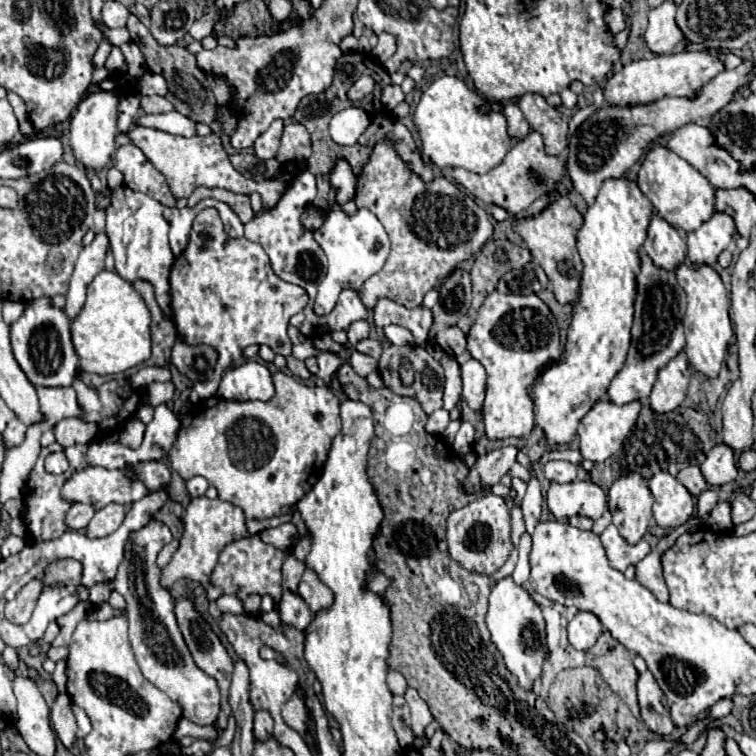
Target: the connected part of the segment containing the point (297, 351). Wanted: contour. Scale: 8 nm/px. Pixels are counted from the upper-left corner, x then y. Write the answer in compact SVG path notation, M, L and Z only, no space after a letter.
M309 339L293 347L293 357L295 357L295 359L307 359L307 357L311 357L313 353L319 353L319 351L315 349L315 345L313 345Z

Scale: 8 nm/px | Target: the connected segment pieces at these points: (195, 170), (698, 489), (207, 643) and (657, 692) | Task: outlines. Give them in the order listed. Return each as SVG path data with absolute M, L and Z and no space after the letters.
M133 127L129 131L129 137L147 155L147 159L155 165L155 169L165 177L175 199L181 199L181 197L187 199L193 193L193 189L197 189L197 187L219 187L219 189L227 189L227 191L233 191L239 195L259 193L263 207L271 209L277 205L277 201L287 191L291 181L305 169L303 163L299 163L299 161L287 161L281 165L279 177L265 179L265 181L257 183L257 181L245 179L239 171L233 169L233 165L229 163L229 155L225 153L225 149L221 145L221 139L213 133L207 137L199 137L199 135L179 137L179 135L171 135L171 133L149 129L149 127Z
M691 465L691 467L685 467L677 473L677 479L687 487L687 491L691 491L691 495L699 495L703 491L709 489L709 483L705 481L705 477L701 475L699 467L697 465Z
M179 599L175 603L175 615L177 615L177 623L179 623L179 629L185 637L185 643L193 655L193 661L197 663L197 667L201 671L205 671L209 677L213 677L219 685L219 691L221 691L221 713L217 717L217 727L219 729L225 729L227 727L227 717L229 717L229 685L231 685L231 673L233 673L233 659L227 655L225 647L221 645L219 637L211 631L211 627L201 619L201 615L193 609L193 603L187 601L187 599Z
M649 671L639 675L637 695L639 695L641 719L645 721L645 725L657 735L669 735L675 729L675 725L669 717L667 699Z

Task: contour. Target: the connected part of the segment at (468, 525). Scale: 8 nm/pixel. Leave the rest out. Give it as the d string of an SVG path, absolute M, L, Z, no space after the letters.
M487 493L447 517L447 549L449 557L471 573L491 575L497 571L513 551L511 517L503 497Z

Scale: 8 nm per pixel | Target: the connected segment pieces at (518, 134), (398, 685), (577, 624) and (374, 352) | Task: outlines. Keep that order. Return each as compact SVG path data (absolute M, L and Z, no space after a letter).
M513 101L503 107L503 115L505 115L505 119L507 119L507 133L509 133L513 139L523 139L523 137L531 131L529 123L525 121L523 113L519 111L519 107L517 107Z
M389 671L387 675L387 687L393 695L403 695L407 691L407 681L399 671Z
M581 611L569 621L567 631L569 631L569 643L575 649L587 651L595 645L595 641L603 633L603 625L597 619L597 615L593 615L589 611Z
M363 339L363 341L359 341L355 349L361 351L361 353L367 353L367 355L371 355L371 357L379 357L381 351L383 351L381 343L379 343L379 341L373 341L373 339Z

